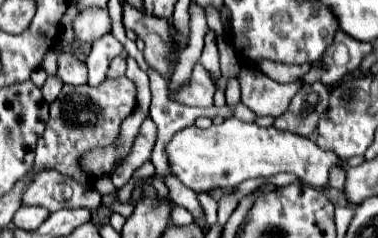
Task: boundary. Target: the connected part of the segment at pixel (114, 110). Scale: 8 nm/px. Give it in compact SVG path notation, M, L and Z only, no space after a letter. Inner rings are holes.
M127 77L105 79L99 87L65 85L61 95L53 101L49 111L49 121L45 125L45 133L37 141L37 157L33 171L55 169L63 175L71 175L73 179L79 179L83 185L89 185L87 173L83 173L79 167L79 157L89 149L111 145L117 139L121 121L129 117L137 105L135 95L137 95L135 85ZM109 83L113 95L109 95ZM119 83L123 91L121 95L117 95Z

